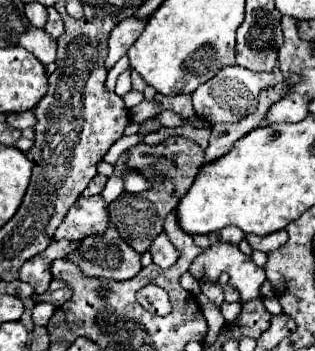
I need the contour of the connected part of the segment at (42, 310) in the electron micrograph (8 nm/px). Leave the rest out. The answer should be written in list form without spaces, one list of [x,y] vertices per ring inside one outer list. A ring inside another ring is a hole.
[[[36,303],[34,309],[32,309],[32,321],[34,321],[34,325],[46,325],[48,319],[52,317],[52,311],[54,311],[52,305],[48,305],[48,303]]]

